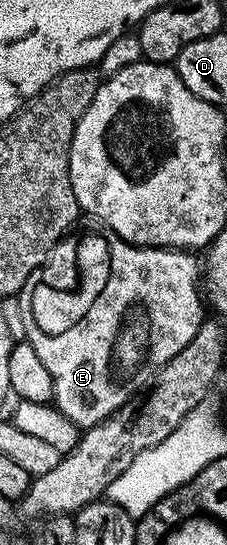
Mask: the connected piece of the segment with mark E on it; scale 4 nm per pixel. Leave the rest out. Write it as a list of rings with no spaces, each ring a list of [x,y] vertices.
[[[107,227],[107,276],[103,286],[97,290],[97,294],[93,296],[91,304],[87,306],[87,310],[79,316],[79,320],[75,320],[69,328],[61,330],[61,332],[47,332],[35,318],[35,310],[27,306],[27,292],[21,289],[17,297],[17,312],[23,317],[23,332],[26,343],[33,346],[33,350],[37,350],[37,358],[41,358],[41,363],[45,366],[45,370],[49,370],[49,374],[53,377],[53,394],[55,395],[53,404],[59,409],[59,412],[67,419],[71,419],[76,427],[80,430],[92,428],[95,424],[101,423],[102,420],[108,420],[114,412],[118,412],[120,408],[126,408],[132,403],[131,395],[134,392],[142,393],[154,381],[156,372],[164,368],[170,360],[177,354],[181,354],[181,350],[185,350],[185,346],[189,346],[189,342],[193,342],[193,338],[199,332],[199,327],[205,319],[205,300],[201,295],[201,264],[194,260],[192,253],[187,250],[176,250],[173,248],[137,248],[133,244],[126,244],[124,240],[114,232],[113,229]]]

